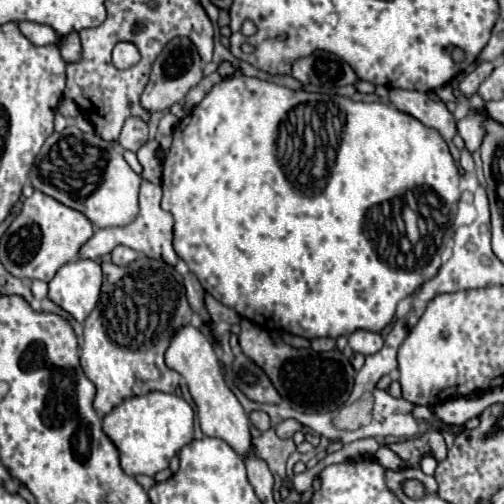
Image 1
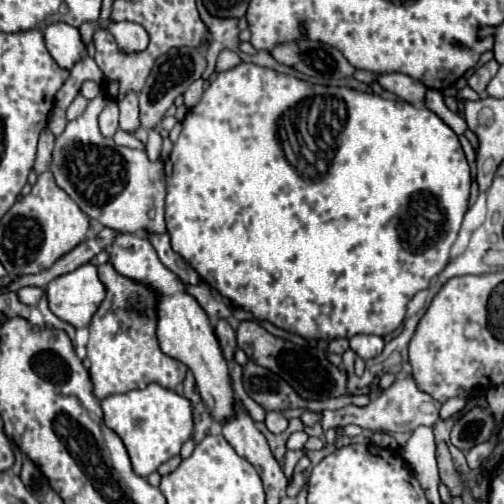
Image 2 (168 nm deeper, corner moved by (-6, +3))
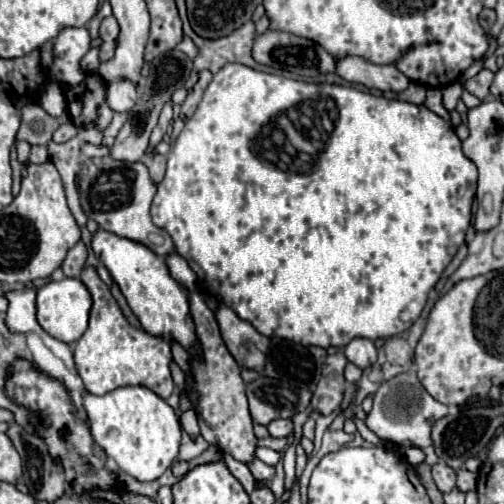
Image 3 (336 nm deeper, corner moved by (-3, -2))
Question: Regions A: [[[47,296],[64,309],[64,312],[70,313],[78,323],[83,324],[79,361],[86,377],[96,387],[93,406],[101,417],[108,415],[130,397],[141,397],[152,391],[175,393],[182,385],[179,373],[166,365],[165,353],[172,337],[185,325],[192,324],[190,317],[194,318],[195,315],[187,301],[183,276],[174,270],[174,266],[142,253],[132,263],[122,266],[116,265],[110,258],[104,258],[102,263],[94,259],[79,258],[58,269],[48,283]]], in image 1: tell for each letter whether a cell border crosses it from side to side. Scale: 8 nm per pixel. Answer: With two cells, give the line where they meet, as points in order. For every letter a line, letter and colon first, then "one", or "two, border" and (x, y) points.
A: two, border (101, 263), (102, 279), (99, 296), (95, 305), (83, 320), (83, 323)

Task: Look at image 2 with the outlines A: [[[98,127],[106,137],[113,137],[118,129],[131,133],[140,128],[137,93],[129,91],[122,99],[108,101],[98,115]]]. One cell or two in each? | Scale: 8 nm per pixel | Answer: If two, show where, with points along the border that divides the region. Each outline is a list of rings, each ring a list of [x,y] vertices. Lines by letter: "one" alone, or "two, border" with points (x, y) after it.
A: two, border (116, 100), (118, 114), (119, 128)

